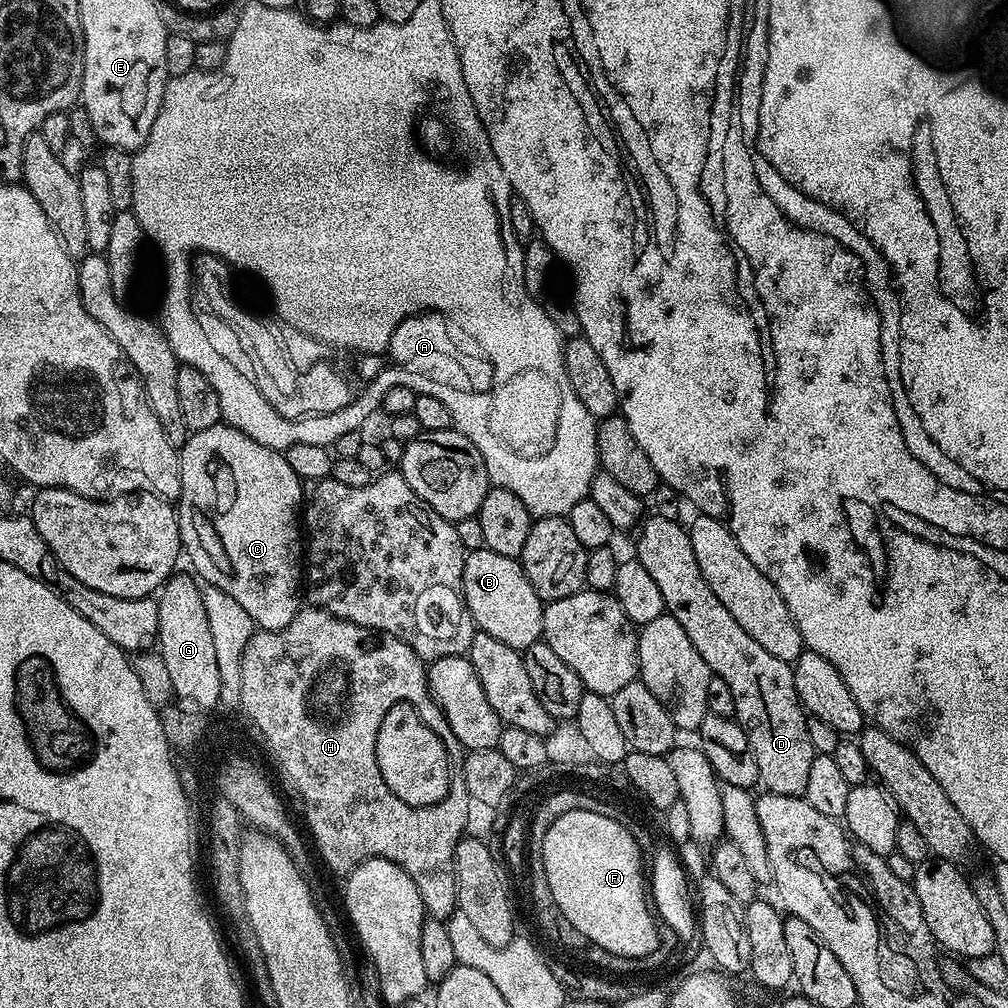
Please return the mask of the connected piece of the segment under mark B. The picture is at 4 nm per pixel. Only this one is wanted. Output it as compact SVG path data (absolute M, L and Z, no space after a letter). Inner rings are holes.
M486 547L468 552L464 558L464 601L477 629L490 634L490 638L498 638L498 642L506 642L506 646L523 650L541 639L544 631L544 604L538 598L534 586L530 586L519 559L506 554L494 554L494 550Z

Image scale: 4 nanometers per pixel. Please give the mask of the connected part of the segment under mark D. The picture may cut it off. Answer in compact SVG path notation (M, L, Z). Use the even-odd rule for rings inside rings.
M649 515L639 525L640 537L636 540L635 559L639 560L642 566L646 566L650 578L654 578L658 591L662 594L667 615L678 618L682 622L682 630L694 642L694 650L702 654L702 662L712 671L714 676L722 678L730 691L734 693L734 717L736 723L742 726L746 738L750 738L750 750L754 750L754 759L758 762L758 774L760 784L774 794L786 794L787 796L803 796L806 790L806 782L810 778L810 762L818 753L810 742L808 733L809 717L806 715L803 706L800 705L798 694L794 690L794 674L792 664L782 658L774 658L770 650L762 650L734 617L730 610L718 602L714 590L706 586L706 578L702 578L702 570L698 570L698 562L694 559L694 546L690 546L688 529L680 520L671 520L661 516Z

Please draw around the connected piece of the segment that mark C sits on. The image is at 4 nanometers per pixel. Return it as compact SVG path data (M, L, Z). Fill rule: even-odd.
M223 422L210 426L210 430L193 432L179 449L180 453L180 499L178 515L180 542L185 557L189 558L193 568L198 572L197 577L209 587L222 590L240 605L242 610L252 619L253 625L261 631L276 632L284 629L293 621L302 604L302 532L298 517L302 512L305 485L301 478L290 468L284 453L275 452L273 448L262 446L252 438L246 438L240 430L234 430Z

